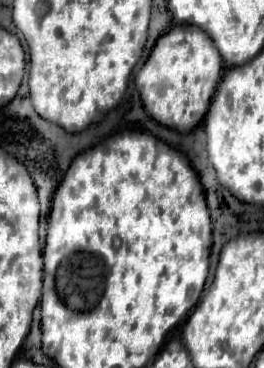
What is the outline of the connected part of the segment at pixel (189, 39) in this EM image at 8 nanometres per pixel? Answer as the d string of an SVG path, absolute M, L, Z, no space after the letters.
M177 23L155 41L153 51L135 77L135 85L141 93L147 113L155 121L189 133L203 121L203 113L207 113L207 105L215 93L221 71L223 59L211 37L207 37L207 33L201 29L195 29L195 25Z

